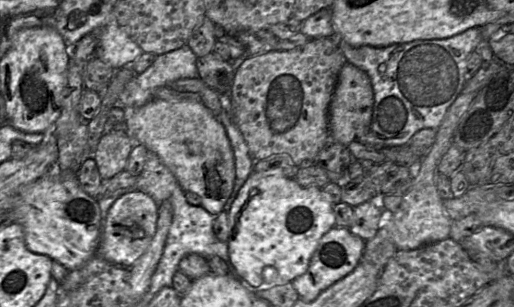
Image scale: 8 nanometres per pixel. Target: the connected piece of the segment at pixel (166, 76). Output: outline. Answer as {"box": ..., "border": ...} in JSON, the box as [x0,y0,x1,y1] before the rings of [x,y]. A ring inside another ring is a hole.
{"box":[121,45,199,108],"border":[[[187,45],[171,52],[155,57],[153,64],[144,72],[135,76],[133,81],[129,81],[125,86],[121,99],[126,107],[138,108],[153,98],[153,93],[159,87],[168,86],[170,83],[183,78],[199,78],[196,61],[197,56]]]}

